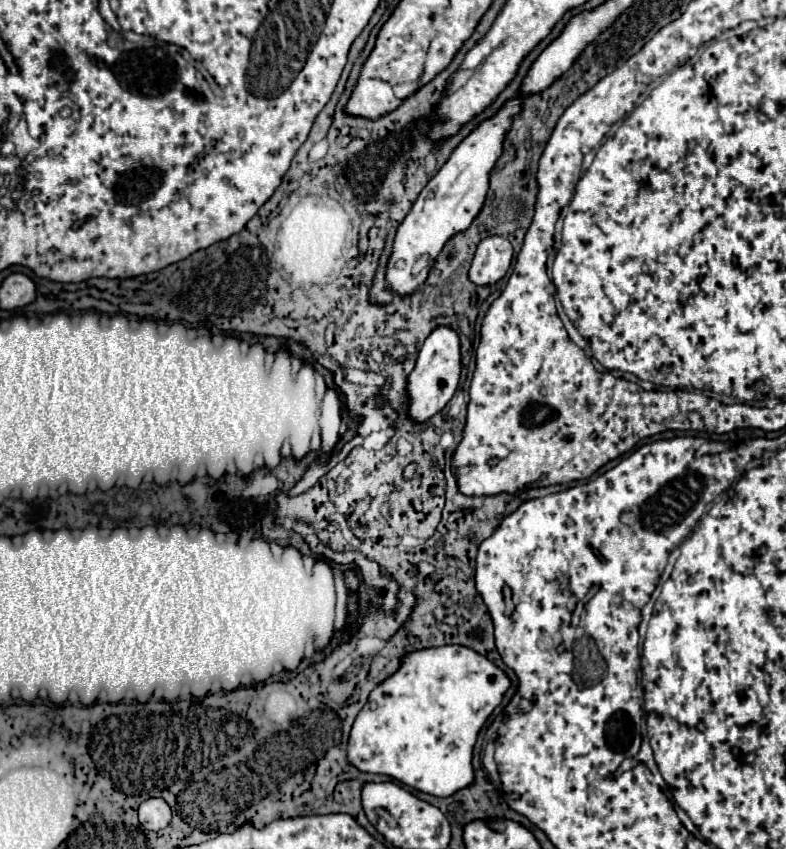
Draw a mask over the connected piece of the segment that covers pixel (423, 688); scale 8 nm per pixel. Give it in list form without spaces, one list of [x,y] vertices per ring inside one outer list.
[[[439,646],[407,654],[401,660],[401,668],[371,692],[359,720],[355,720],[349,738],[351,742],[347,746],[349,762],[361,772],[391,776],[405,786],[437,798],[453,796],[473,784],[475,774],[471,756],[477,734],[501,704],[509,686],[511,680],[499,666],[467,646]]]

